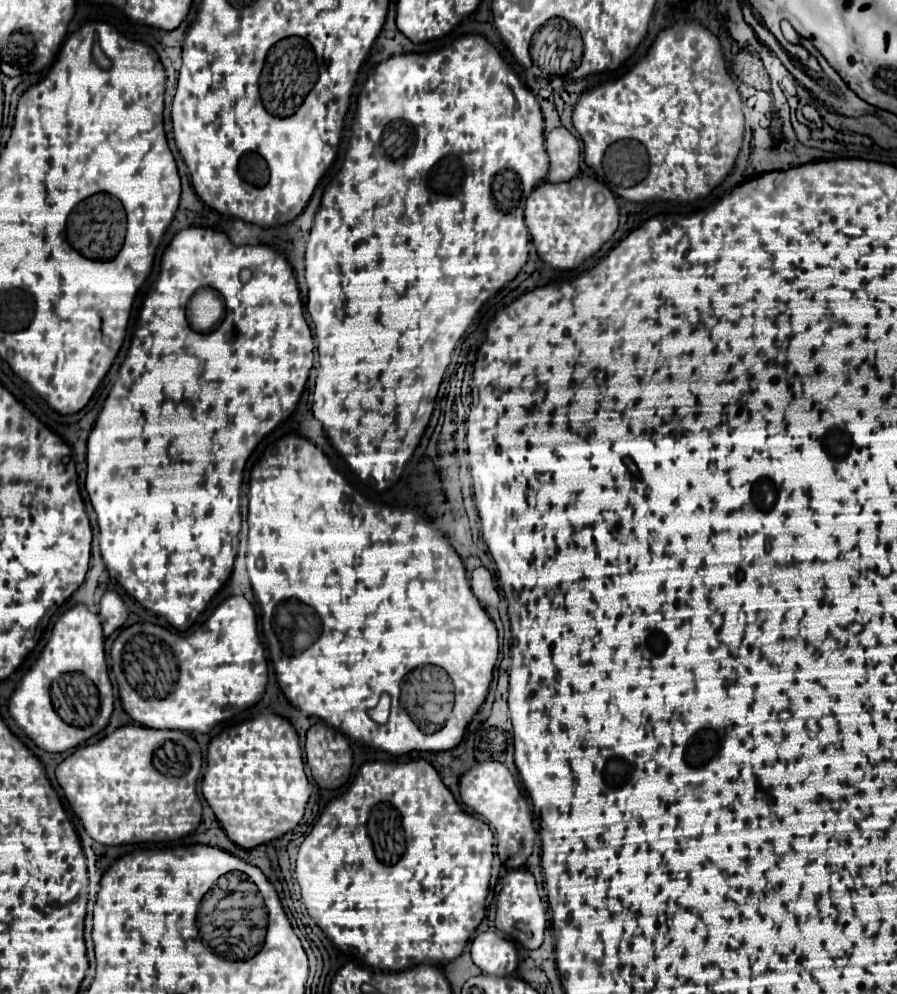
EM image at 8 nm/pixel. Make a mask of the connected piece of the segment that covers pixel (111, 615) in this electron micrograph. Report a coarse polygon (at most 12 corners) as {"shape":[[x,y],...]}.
{"shape":[[115,591],[99,603],[105,637],[127,621],[127,607]]}

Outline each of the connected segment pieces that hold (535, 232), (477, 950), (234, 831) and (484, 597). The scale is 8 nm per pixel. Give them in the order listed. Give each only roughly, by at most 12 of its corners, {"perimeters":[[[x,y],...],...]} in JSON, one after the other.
{"perimeters":[[[597,179],[543,183],[525,223],[539,257],[575,269],[617,231]],[[495,933],[471,943],[483,975],[505,977],[517,969],[517,947]],[[267,713],[213,737],[201,791],[243,849],[300,824],[293,725]],[[477,567],[471,577],[473,595],[483,607],[497,605],[499,593],[491,573]]]}

